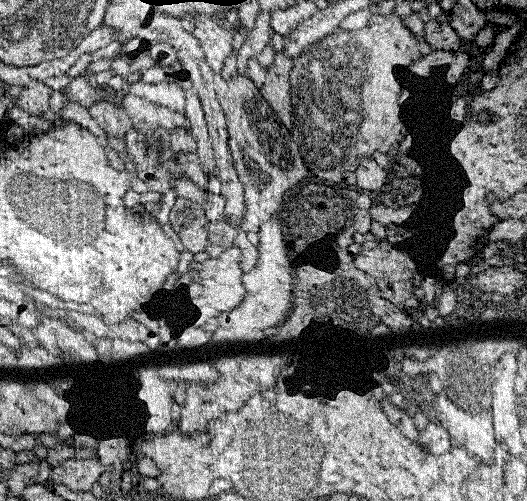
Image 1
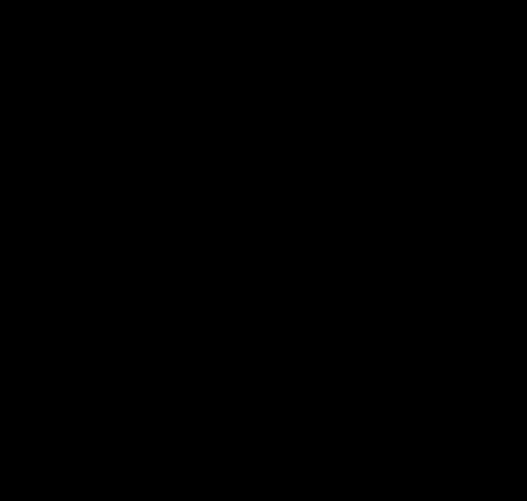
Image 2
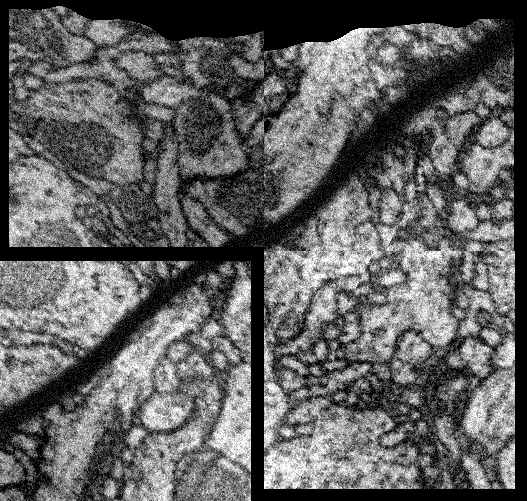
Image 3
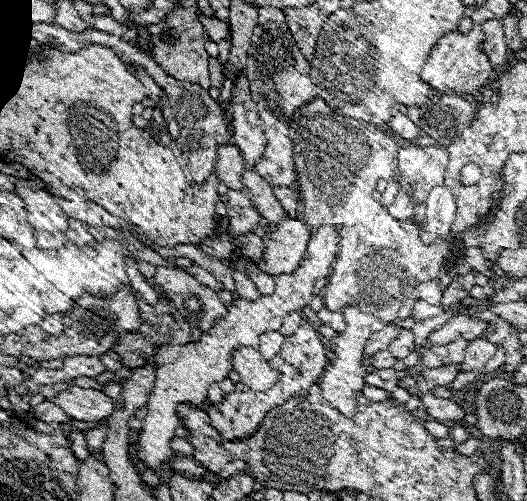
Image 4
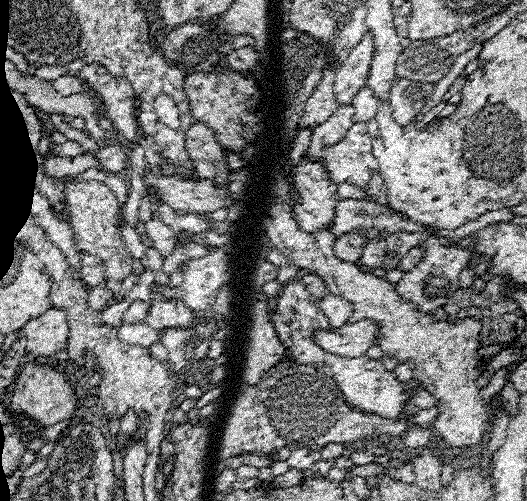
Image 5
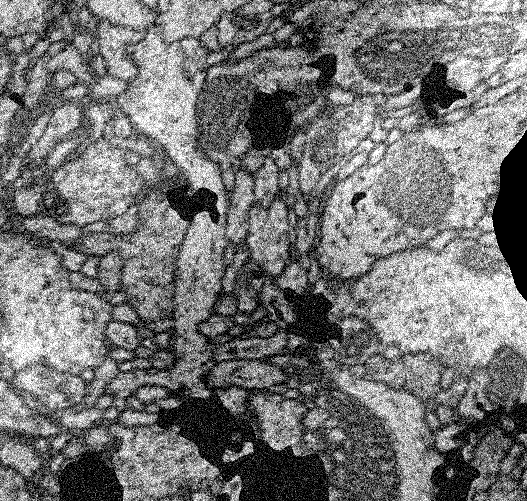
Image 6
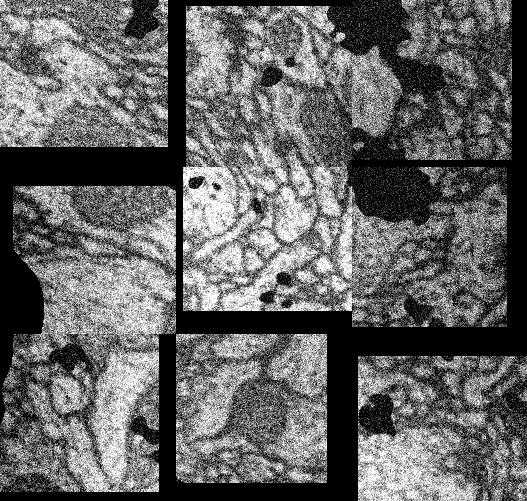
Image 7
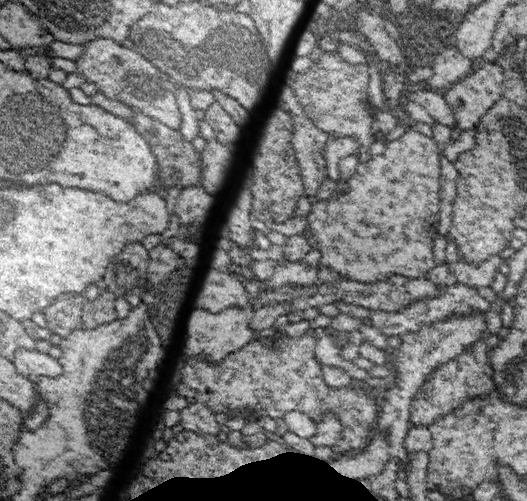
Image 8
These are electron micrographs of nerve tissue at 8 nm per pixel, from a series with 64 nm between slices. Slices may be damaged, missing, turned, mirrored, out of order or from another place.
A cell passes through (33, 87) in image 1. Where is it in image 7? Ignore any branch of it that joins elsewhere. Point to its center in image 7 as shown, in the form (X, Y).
(48, 29)

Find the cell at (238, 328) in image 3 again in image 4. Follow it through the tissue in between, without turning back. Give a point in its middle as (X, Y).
(341, 381)

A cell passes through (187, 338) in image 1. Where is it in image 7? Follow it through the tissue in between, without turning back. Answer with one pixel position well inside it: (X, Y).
(230, 260)

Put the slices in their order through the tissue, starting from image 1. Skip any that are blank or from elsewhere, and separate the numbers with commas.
1, 4, 5, 3, 7, 6, 8

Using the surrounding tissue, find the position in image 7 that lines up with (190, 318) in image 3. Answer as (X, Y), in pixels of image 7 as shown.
(304, 259)

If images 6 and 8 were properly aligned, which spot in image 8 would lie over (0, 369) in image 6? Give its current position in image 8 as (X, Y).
(434, 275)

